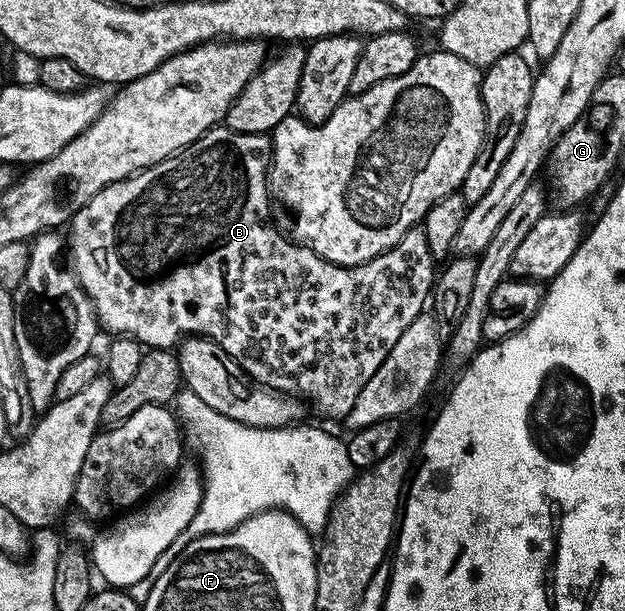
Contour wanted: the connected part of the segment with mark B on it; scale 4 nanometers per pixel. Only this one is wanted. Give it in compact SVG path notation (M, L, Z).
M216 127L207 130L182 153L107 185L81 206L69 222L69 265L95 309L100 330L108 329L111 335L130 335L147 349L170 350L178 346L184 335L210 337L226 351L227 356L239 363L252 381L260 381L262 385L268 385L278 393L302 399L323 417L346 419L349 411L353 411L353 403L357 403L357 395L361 395L365 383L373 379L373 371L377 371L377 367L385 363L389 351L393 351L393 343L397 343L397 339L401 339L401 334L405 332L405 327L409 327L409 323L413 323L413 319L424 312L426 305L423 304L426 301L428 304L433 293L437 262L429 251L429 239L425 239L425 231L421 227L405 231L403 238L392 249L386 249L380 257L374 257L360 265L338 265L319 256L310 244L294 245L289 238L282 237L271 226L273 193L269 188L270 152L271 142L262 133L235 133L226 127Z

